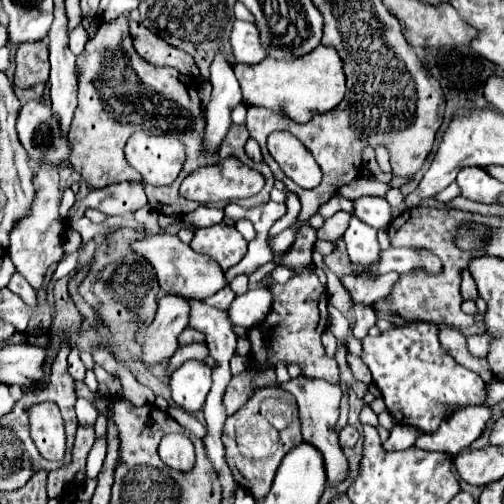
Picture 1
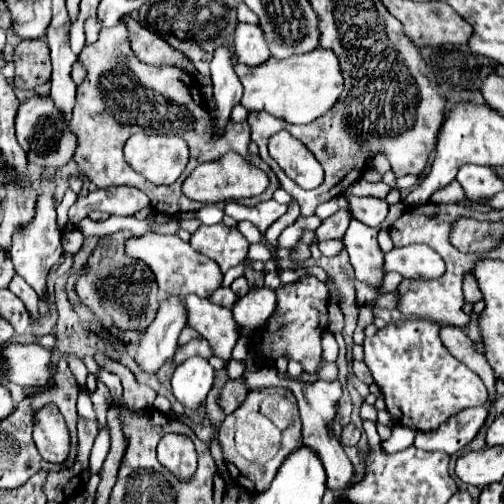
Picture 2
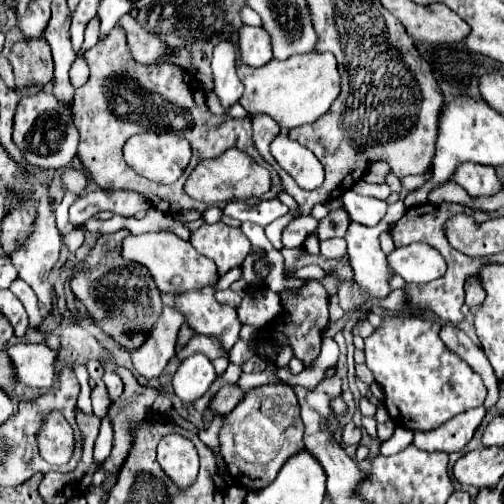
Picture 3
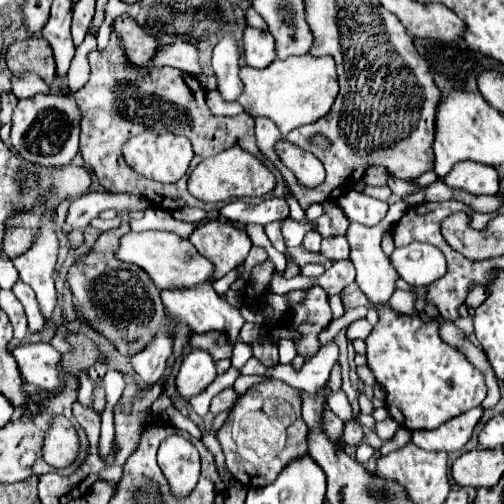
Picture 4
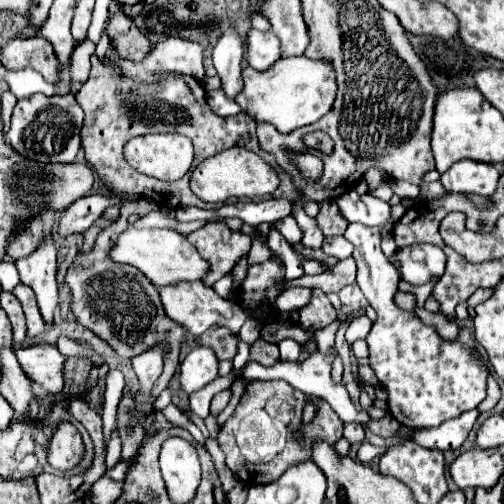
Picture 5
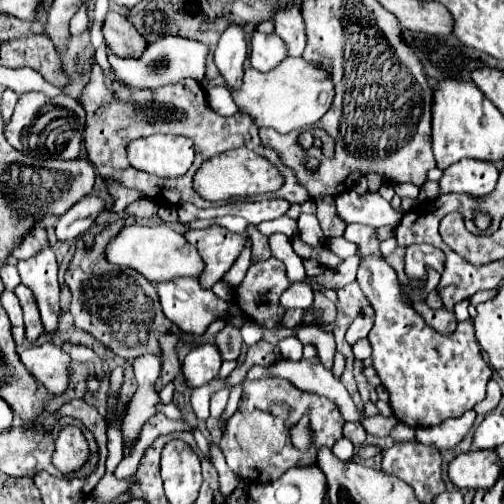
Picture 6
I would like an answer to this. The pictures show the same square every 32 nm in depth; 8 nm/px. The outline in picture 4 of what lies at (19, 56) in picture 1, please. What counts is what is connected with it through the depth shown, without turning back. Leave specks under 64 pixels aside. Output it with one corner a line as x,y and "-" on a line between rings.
28,38
28,40
14,40
6,46
4,52
6,66
10,72
24,72
32,70
44,78
44,82
52,84
56,78
56,62
52,56
52,48
44,38

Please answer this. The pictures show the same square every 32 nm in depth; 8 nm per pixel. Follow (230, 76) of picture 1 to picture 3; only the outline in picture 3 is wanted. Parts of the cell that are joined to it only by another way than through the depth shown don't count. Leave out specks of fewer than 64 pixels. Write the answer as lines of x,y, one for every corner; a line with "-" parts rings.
222,40
214,48
212,56
212,72
214,72
214,92
222,100
224,106
230,106
240,100
244,86
240,78
236,76
236,64
238,62
238,50
230,40

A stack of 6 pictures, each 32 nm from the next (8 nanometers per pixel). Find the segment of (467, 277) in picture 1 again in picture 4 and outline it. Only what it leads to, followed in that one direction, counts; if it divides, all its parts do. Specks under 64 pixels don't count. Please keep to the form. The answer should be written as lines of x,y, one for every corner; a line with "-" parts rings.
476,286
476,288
468,294
466,304
468,304
470,308
476,308
476,306
480,306
486,298
488,298
488,290
486,290
486,288
482,288
482,286

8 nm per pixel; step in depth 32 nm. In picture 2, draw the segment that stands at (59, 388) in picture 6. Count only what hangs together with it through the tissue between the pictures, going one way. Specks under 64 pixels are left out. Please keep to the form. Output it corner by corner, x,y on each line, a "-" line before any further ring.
10,344
2,350
6,362
4,378
12,384
48,388
52,384
52,352
40,344

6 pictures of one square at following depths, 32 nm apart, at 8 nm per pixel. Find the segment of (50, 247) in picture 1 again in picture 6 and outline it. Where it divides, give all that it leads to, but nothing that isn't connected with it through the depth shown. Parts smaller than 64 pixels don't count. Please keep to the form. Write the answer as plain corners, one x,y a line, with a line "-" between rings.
50,248
40,250
30,260
18,262
18,272
22,284
28,286
38,302
40,318
44,324
46,334
58,330
58,316
60,316
60,286
58,286
58,264
56,256

